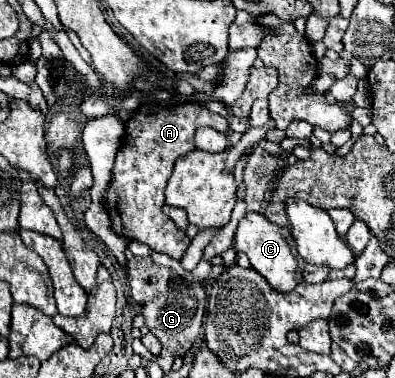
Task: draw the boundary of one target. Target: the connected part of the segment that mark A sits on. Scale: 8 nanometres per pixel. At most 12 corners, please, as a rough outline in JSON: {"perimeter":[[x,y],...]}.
{"perimeter":[[197,102],[131,114],[103,202],[117,236],[181,260],[161,212],[195,130],[229,132]]}

